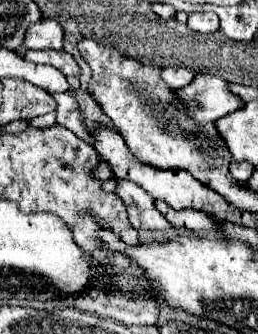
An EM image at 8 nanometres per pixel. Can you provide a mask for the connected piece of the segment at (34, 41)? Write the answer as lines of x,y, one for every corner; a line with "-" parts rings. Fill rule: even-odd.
44,18
26,30
24,44
26,44
26,48
32,48
32,50
46,50
46,48
62,50
64,48
64,30
56,20

